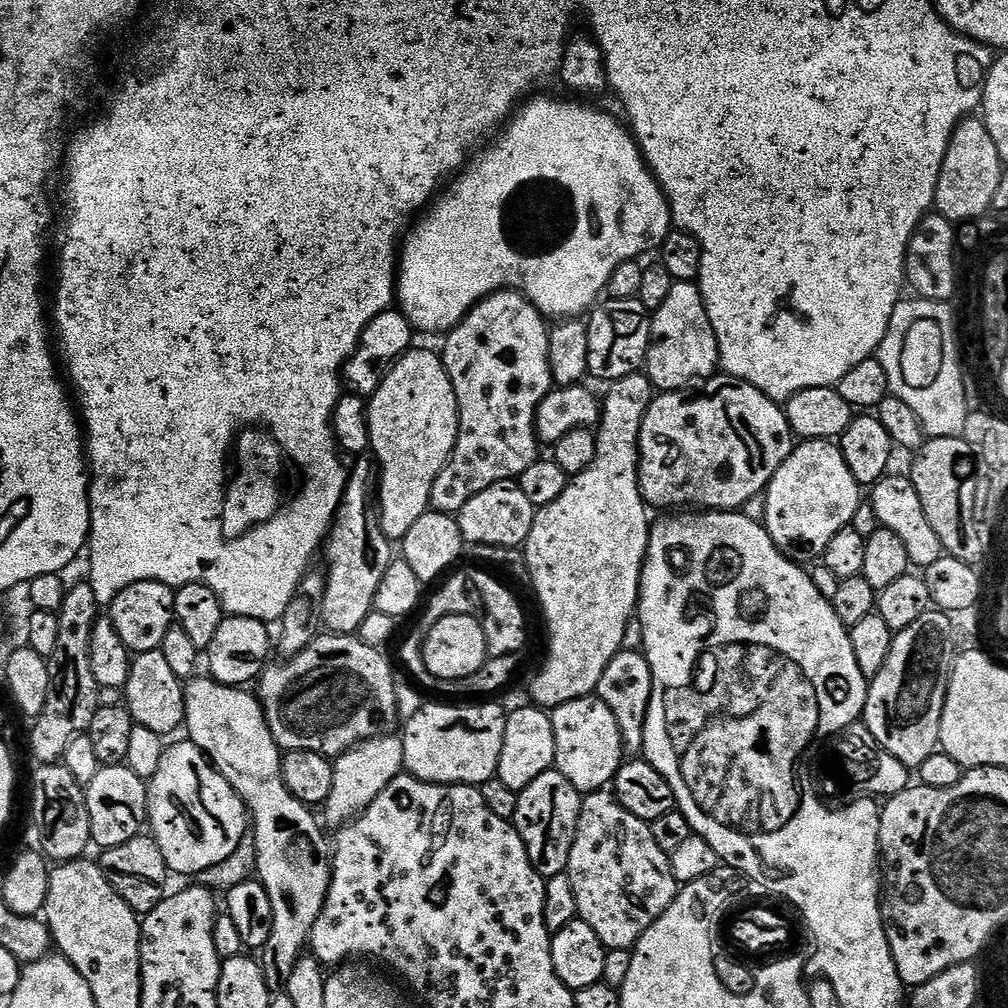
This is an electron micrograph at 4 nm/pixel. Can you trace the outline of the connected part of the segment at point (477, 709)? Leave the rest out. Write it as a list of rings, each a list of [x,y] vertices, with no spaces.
[[[424,702],[413,716],[403,721],[404,772],[431,784],[470,784],[479,786],[493,779],[498,770],[498,758],[502,754],[502,742],[506,738],[508,712],[496,702],[468,702],[465,708],[455,708],[455,703],[430,704]]]

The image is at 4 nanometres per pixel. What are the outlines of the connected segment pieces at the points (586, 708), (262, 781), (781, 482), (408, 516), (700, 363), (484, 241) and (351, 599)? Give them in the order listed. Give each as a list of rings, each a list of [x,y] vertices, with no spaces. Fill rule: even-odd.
[[[593,694],[553,708],[550,715],[556,747],[555,771],[563,774],[581,794],[607,789],[626,760],[626,745],[620,733],[618,718],[614,718],[610,706]]]
[[[200,674],[187,681],[184,690],[184,723],[189,728],[192,743],[202,749],[205,756],[234,786],[234,790],[244,799],[244,806],[250,813],[250,824],[256,834],[257,864],[256,873],[266,894],[270,894],[272,907],[272,929],[266,946],[262,949],[262,963],[268,989],[283,992],[290,982],[290,974],[294,974],[294,966],[305,955],[310,941],[316,931],[318,914],[322,914],[322,906],[328,901],[328,888],[332,885],[332,861],[330,859],[330,840],[324,837],[320,829],[321,821],[309,805],[290,794],[284,785],[284,775],[280,769],[282,750],[274,742],[264,717],[264,707],[259,699],[252,696],[240,686],[220,684],[207,675]]]
[[[806,440],[797,443],[782,462],[766,489],[764,528],[774,546],[787,560],[801,566],[811,565],[823,557],[830,538],[849,527],[862,503],[862,485],[850,474],[839,443],[831,440]]]
[[[413,347],[405,356],[397,362],[386,374],[386,378],[382,382],[382,386],[378,386],[378,390],[368,400],[368,421],[370,422],[370,442],[372,443],[371,455],[376,455],[376,460],[380,463],[380,528],[396,542],[403,541],[406,534],[410,534],[410,526],[414,526],[414,522],[418,522],[418,518],[422,518],[424,513],[429,511],[432,502],[432,487],[438,478],[438,474],[442,474],[442,470],[448,464],[448,459],[452,456],[452,451],[456,445],[458,438],[458,430],[460,429],[460,411],[458,410],[458,398],[454,386],[450,382],[450,374],[446,370],[444,361],[439,351],[431,352],[428,348]]]
[[[696,282],[673,283],[666,302],[658,306],[656,312],[651,313],[652,341],[648,347],[648,359],[646,361],[646,375],[652,380],[653,389],[660,392],[679,392],[697,382],[703,382],[709,376],[717,375],[720,368],[720,351],[718,350],[718,338],[714,334],[714,326],[710,322],[710,314],[704,305],[704,299],[700,293],[700,285]]]
[[[539,96],[529,99],[507,121],[503,131],[469,159],[466,167],[452,182],[456,184],[449,183],[443,195],[419,217],[420,225],[412,233],[407,233],[398,260],[398,308],[412,323],[413,329],[447,334],[458,327],[467,312],[481,300],[505,290],[520,292],[545,318],[583,317],[605,295],[614,270],[618,270],[622,262],[640,260],[643,252],[648,252],[651,248],[659,249],[669,232],[673,231],[672,206],[668,203],[668,195],[656,181],[652,169],[645,164],[644,155],[636,145],[636,137],[631,131],[621,121],[620,125],[610,113],[603,112],[600,108],[591,108],[588,105],[591,103],[559,104],[548,96]]]
[[[364,462],[351,465],[348,485],[340,499],[332,528],[322,548],[322,556],[328,559],[324,597],[319,602],[319,615],[329,633],[351,636],[359,633],[367,616],[374,611],[381,569],[368,561],[368,468]]]

